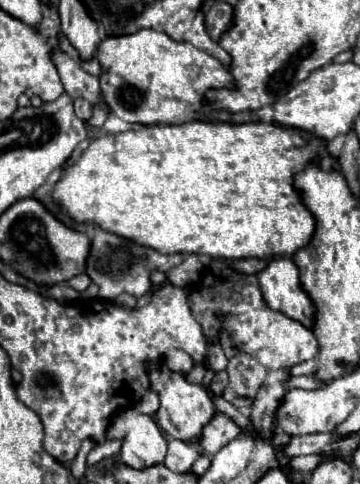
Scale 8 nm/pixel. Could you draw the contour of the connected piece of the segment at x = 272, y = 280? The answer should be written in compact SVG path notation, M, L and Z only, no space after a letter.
M281 257L269 261L267 267L257 273L257 279L263 291L263 299L271 309L281 311L283 315L303 323L309 329L313 327L311 315L315 309L311 307L307 293L301 289L299 269L293 259Z

